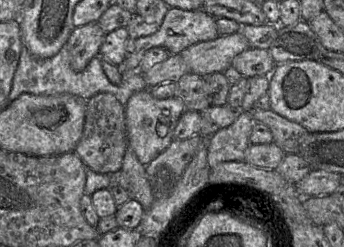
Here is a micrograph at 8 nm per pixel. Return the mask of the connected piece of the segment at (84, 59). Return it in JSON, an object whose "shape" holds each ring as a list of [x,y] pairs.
{"shape":[[[98,22],[88,23],[73,29],[66,46],[70,65],[74,71],[83,71],[92,58],[99,56],[105,36],[106,33]]]}

